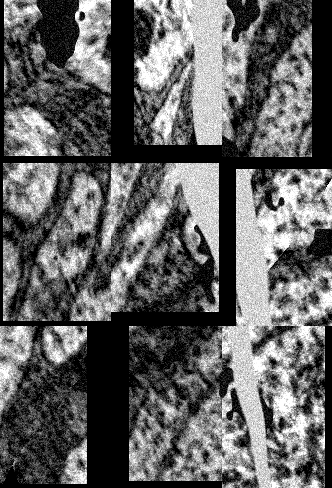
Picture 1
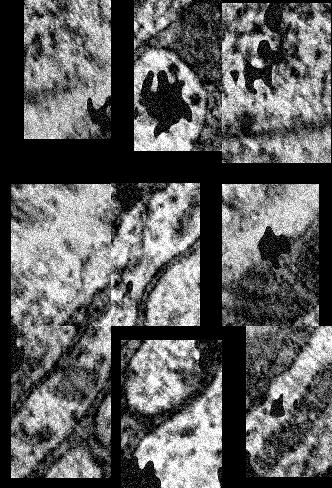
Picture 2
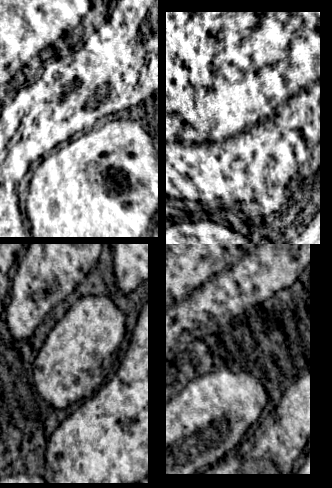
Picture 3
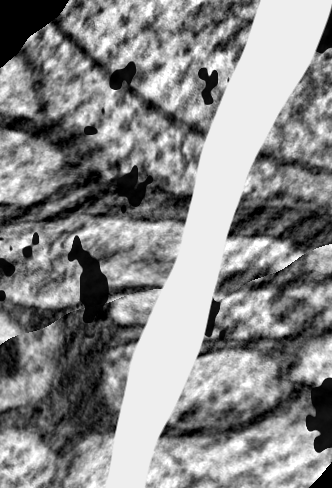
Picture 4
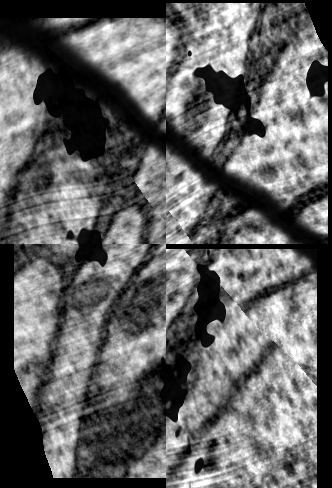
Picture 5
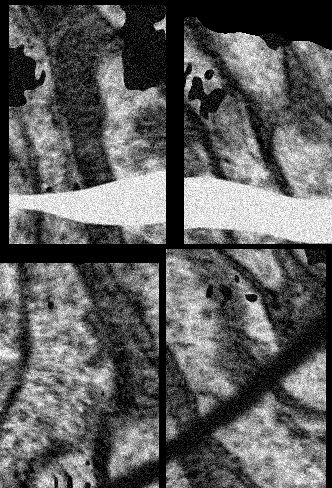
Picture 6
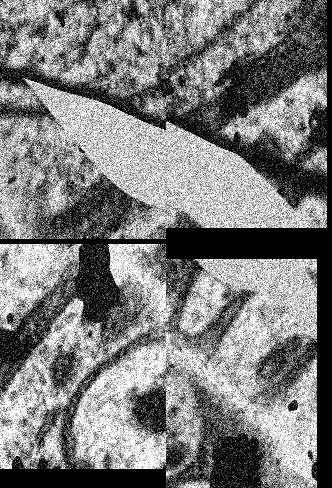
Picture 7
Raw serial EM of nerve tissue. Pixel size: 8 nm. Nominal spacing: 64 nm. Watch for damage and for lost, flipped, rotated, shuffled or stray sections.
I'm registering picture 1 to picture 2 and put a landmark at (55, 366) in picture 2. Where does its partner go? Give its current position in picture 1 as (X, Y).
(68, 308)

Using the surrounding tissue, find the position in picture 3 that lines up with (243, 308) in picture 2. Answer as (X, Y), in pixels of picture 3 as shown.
(229, 359)

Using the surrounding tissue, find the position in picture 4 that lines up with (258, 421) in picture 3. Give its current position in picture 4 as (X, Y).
(316, 273)

